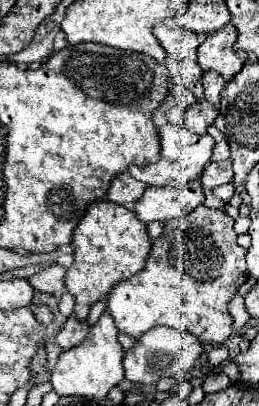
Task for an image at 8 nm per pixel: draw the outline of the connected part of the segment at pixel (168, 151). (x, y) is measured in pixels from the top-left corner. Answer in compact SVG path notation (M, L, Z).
M172 122L160 126L158 134L160 134L160 146L162 146L160 160L156 164L146 164L146 166L134 166L132 164L128 168L128 172L134 178L138 178L140 182L148 184L148 186L176 186L176 188L184 188L188 182L196 180L202 174L206 162L212 156L214 140L208 134L200 136L200 134L194 134L188 128L184 128L180 124L172 124Z

